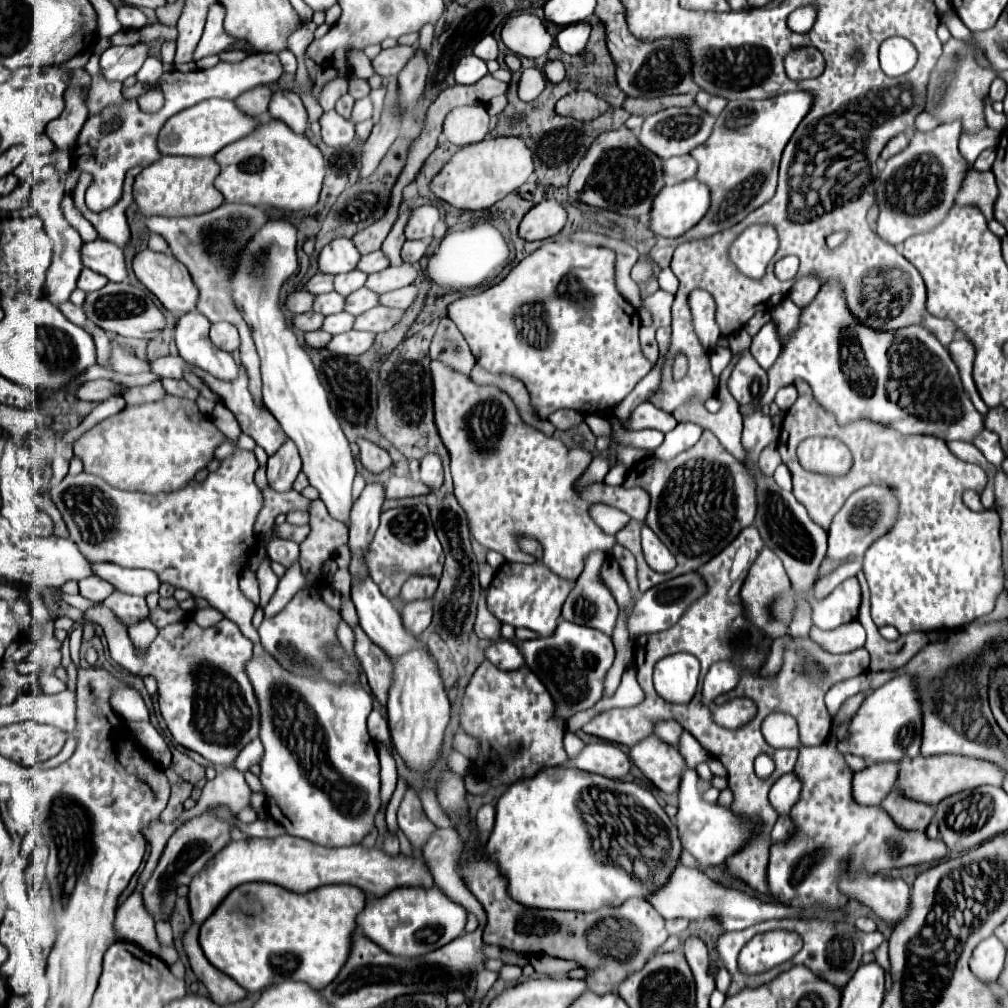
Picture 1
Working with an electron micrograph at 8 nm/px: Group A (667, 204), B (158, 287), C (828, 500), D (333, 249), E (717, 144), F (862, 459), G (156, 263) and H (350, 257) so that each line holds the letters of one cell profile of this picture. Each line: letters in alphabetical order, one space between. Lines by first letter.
A
B G
C F
D H
E

